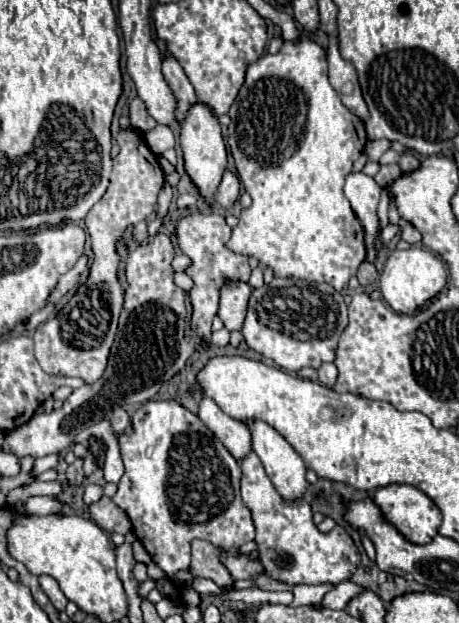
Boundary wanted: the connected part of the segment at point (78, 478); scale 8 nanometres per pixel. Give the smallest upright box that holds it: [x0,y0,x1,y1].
[66,458,84,486]

